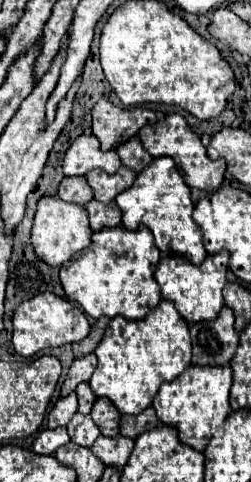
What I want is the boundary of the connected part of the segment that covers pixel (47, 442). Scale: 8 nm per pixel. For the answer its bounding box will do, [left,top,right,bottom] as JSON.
[34,427,70,455]

